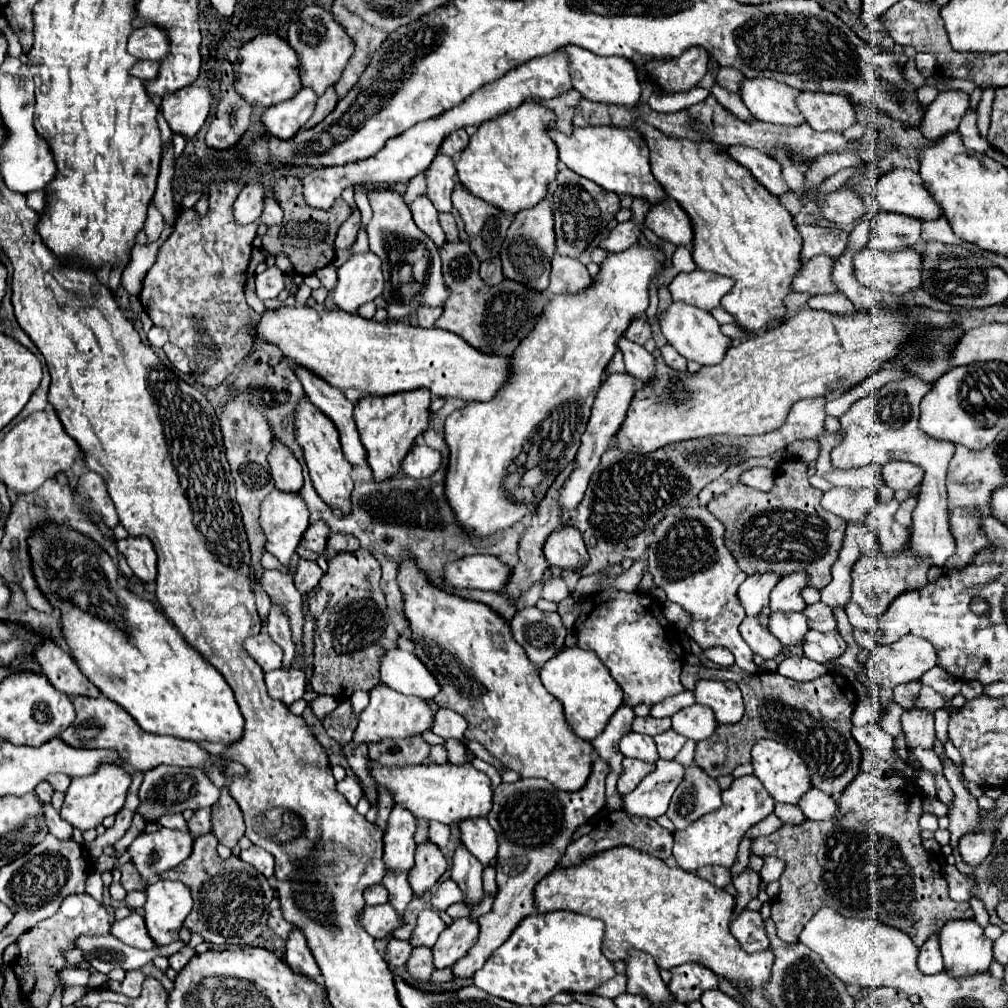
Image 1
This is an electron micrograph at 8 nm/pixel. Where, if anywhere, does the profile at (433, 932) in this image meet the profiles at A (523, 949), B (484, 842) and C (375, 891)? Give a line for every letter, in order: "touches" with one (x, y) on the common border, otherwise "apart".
A: apart
B: apart
C: apart

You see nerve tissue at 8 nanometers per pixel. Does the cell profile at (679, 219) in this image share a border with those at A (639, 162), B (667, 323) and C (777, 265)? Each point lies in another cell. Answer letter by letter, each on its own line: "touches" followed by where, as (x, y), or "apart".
A: touches (657, 201)
B: apart
C: touches (686, 215)

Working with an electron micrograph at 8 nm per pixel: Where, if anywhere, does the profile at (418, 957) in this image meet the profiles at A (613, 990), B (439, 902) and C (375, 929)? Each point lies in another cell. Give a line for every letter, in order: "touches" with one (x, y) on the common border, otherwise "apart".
A: apart
B: apart
C: apart

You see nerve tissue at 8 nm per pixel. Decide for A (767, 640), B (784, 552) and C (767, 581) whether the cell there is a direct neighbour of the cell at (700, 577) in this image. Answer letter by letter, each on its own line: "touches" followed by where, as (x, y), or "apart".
A: touches (742, 636)
B: touches (734, 556)
C: touches (739, 599)

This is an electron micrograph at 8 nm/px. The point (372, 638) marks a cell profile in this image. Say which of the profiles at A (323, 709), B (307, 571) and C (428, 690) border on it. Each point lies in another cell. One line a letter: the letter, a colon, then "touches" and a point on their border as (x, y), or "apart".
A: touches (328, 695)
B: touches (317, 585)
C: touches (379, 659)

